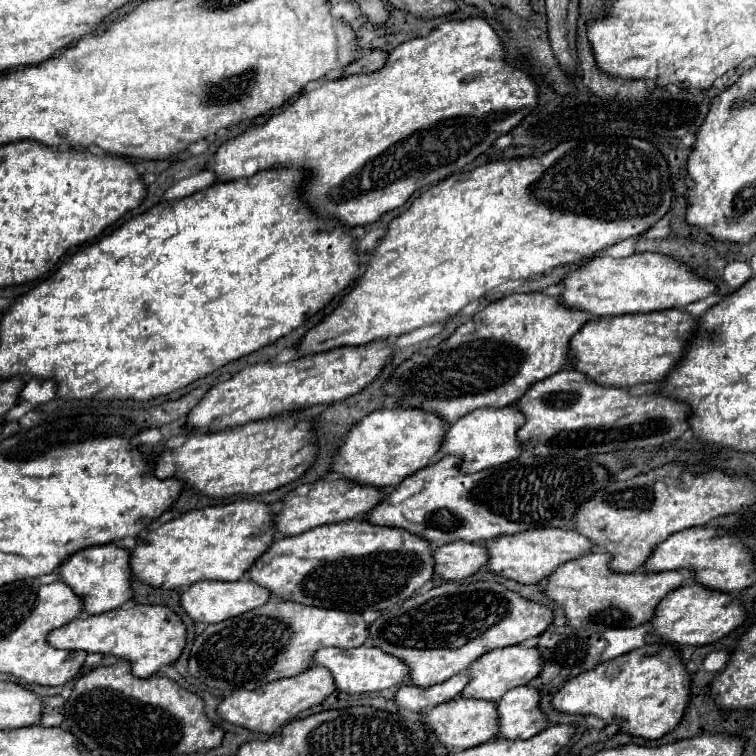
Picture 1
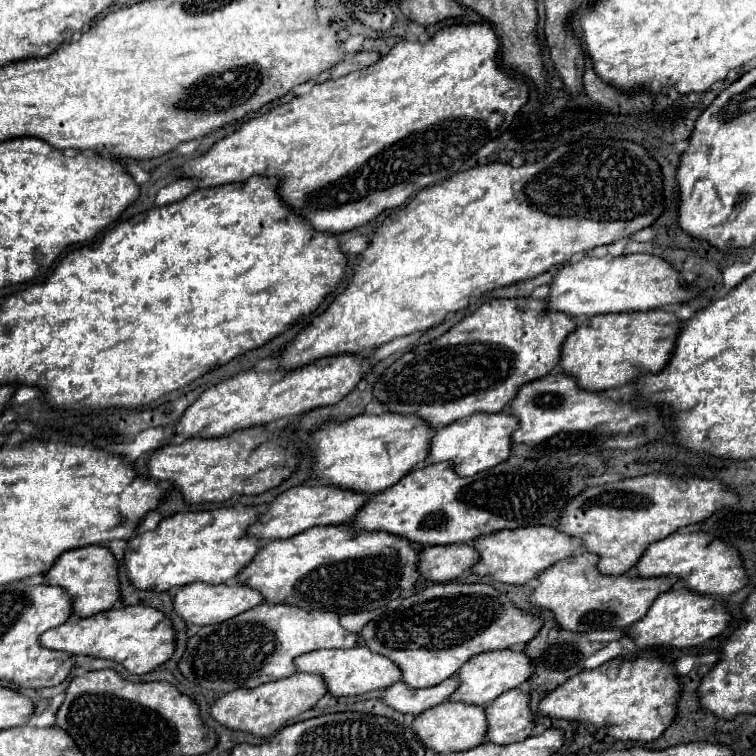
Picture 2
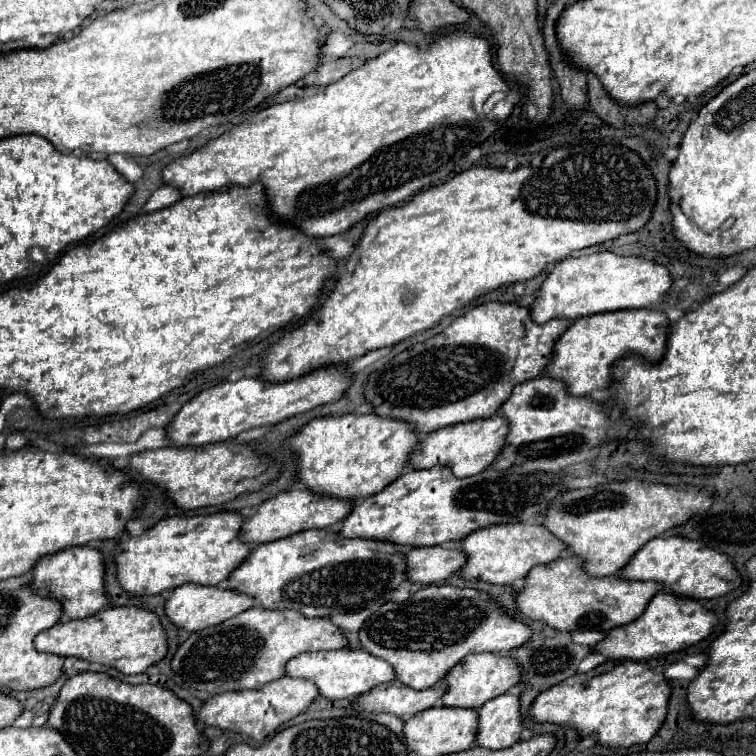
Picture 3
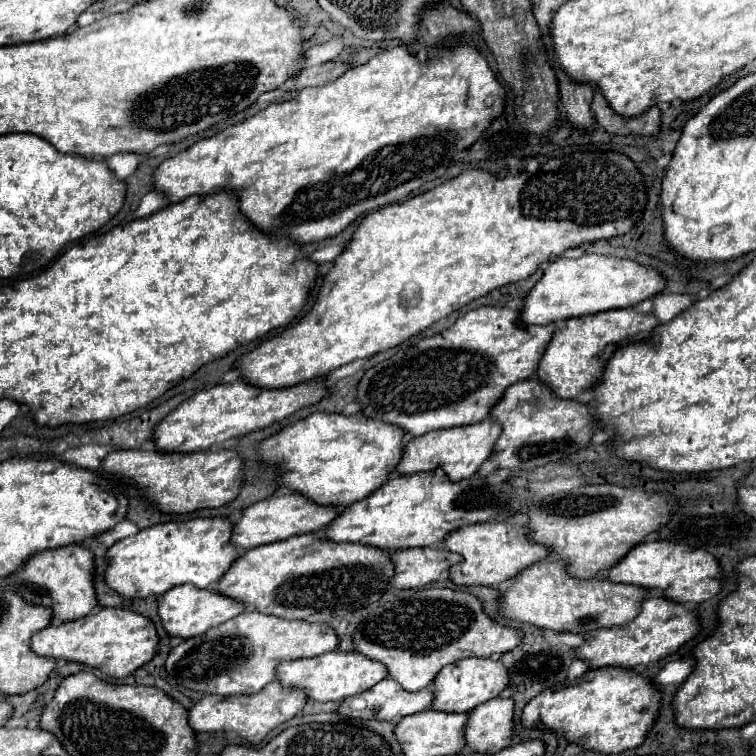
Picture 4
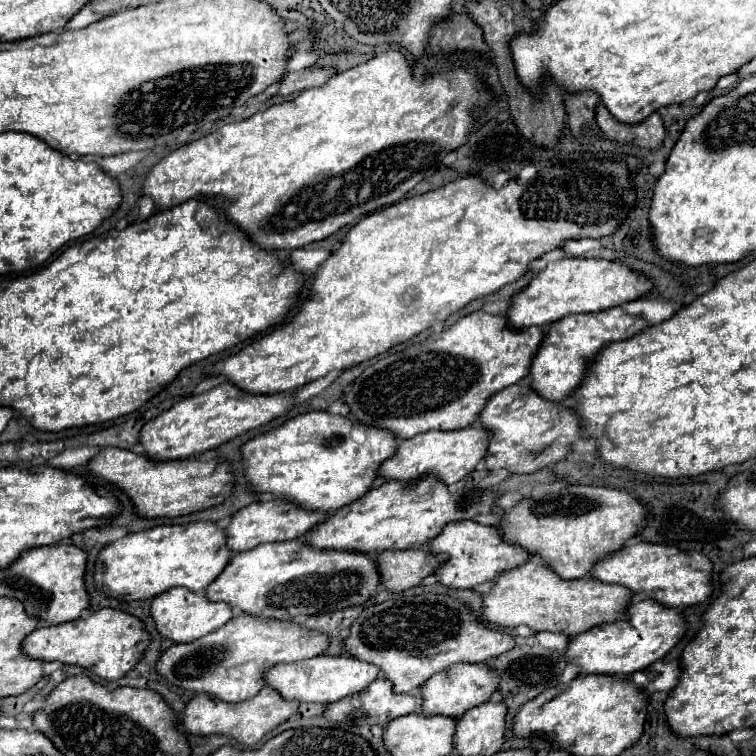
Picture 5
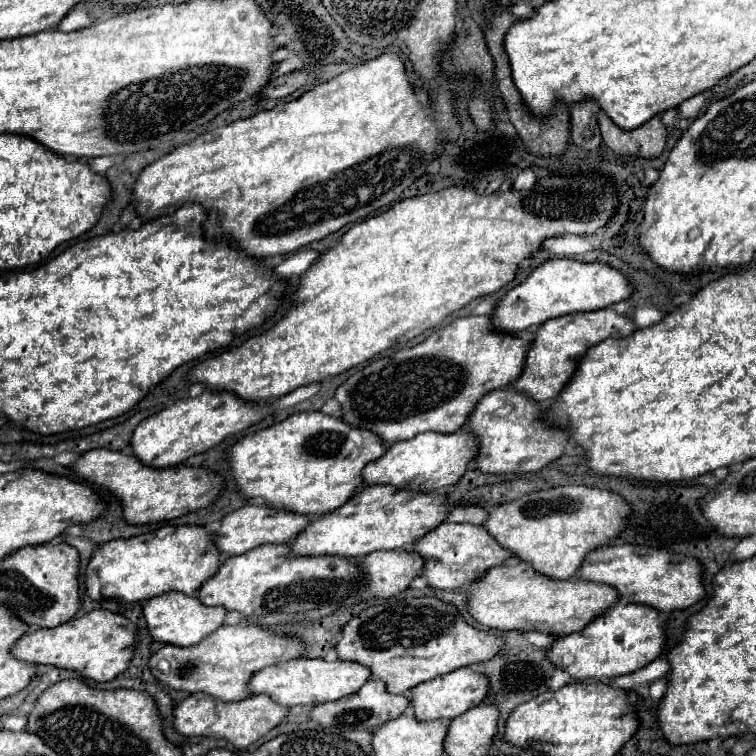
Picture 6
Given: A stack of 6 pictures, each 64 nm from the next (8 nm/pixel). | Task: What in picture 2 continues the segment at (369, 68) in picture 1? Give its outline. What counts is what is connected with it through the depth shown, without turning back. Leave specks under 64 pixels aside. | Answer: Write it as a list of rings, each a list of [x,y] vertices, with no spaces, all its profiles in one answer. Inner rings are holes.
[[[358,52],[358,54],[348,54],[340,64],[336,64],[330,72],[332,72],[332,78],[342,78],[354,70],[360,70],[360,68],[368,68],[372,66],[376,60],[380,60],[380,54],[378,52]]]

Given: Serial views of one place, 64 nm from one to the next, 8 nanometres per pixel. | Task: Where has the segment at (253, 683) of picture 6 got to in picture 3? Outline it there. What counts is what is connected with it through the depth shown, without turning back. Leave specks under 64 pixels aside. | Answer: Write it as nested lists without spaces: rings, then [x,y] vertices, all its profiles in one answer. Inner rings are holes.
[[[332,650],[332,652],[312,652],[312,654],[300,654],[292,658],[286,664],[286,676],[292,678],[308,678],[314,680],[314,684],[320,690],[320,696],[326,698],[352,698],[360,696],[368,690],[372,690],[376,684],[384,684],[388,680],[394,680],[394,668],[376,656],[370,656],[364,650]]]

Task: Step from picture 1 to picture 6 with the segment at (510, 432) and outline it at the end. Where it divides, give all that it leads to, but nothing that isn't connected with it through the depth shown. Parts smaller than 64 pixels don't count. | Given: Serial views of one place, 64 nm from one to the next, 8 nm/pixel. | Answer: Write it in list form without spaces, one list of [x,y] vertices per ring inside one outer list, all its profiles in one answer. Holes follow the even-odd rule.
[[[460,430],[460,432],[452,432],[452,434],[436,434],[436,432],[426,432],[426,434],[418,434],[410,440],[404,440],[404,442],[396,442],[388,448],[388,452],[376,460],[376,462],[370,462],[366,468],[364,468],[364,482],[366,484],[394,484],[398,488],[414,488],[414,490],[444,490],[446,486],[450,484],[456,484],[462,474],[466,472],[468,464],[476,458],[478,454],[478,442],[476,442],[476,436],[472,432],[466,432],[466,430]]]

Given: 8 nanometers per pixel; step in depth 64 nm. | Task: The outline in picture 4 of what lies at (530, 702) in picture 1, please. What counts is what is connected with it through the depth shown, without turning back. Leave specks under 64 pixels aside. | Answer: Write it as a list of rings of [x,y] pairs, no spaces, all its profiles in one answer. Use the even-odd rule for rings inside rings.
[[[492,698],[470,712],[466,724],[466,750],[494,754],[512,744],[514,704],[512,698]]]

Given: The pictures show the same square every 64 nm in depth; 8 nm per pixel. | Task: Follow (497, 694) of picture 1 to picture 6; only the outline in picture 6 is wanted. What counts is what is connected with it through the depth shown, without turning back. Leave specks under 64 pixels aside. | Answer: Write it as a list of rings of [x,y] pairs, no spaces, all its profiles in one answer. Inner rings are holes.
[[[470,666],[456,668],[450,674],[432,678],[430,682],[422,682],[420,686],[410,690],[410,706],[414,708],[414,716],[418,720],[452,720],[466,710],[480,706],[488,696],[488,678],[482,672],[472,670]]]

